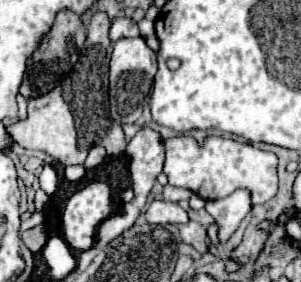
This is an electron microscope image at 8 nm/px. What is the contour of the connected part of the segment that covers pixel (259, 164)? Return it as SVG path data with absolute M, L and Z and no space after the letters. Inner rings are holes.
M181 135L181 137L167 139L165 151L167 151L167 159L165 159L163 171L169 177L169 185L187 187L205 201L227 197L229 193L233 193L235 187L247 187L251 191L253 203L265 203L277 193L277 155L269 153L269 151L261 151L261 149L253 147L251 143L239 143L233 139L211 135L211 137L205 137L205 141L199 145L191 135Z

